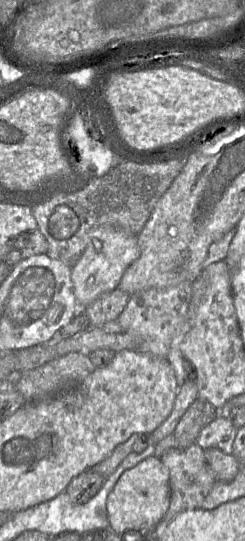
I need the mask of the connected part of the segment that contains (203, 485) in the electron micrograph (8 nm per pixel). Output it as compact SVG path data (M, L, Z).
M197 442L184 449L166 450L160 457L170 473L170 505L159 523L165 524L183 511L201 508L217 480L206 460L206 449L200 447Z

